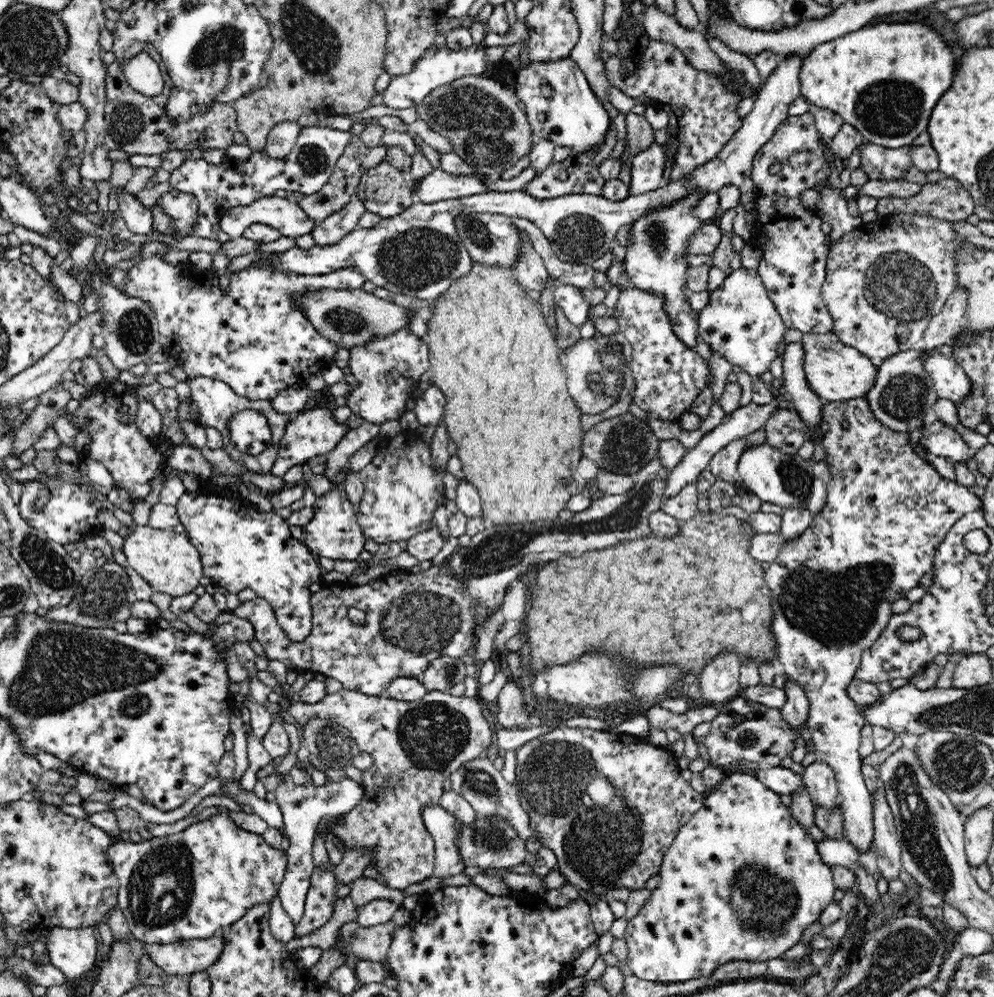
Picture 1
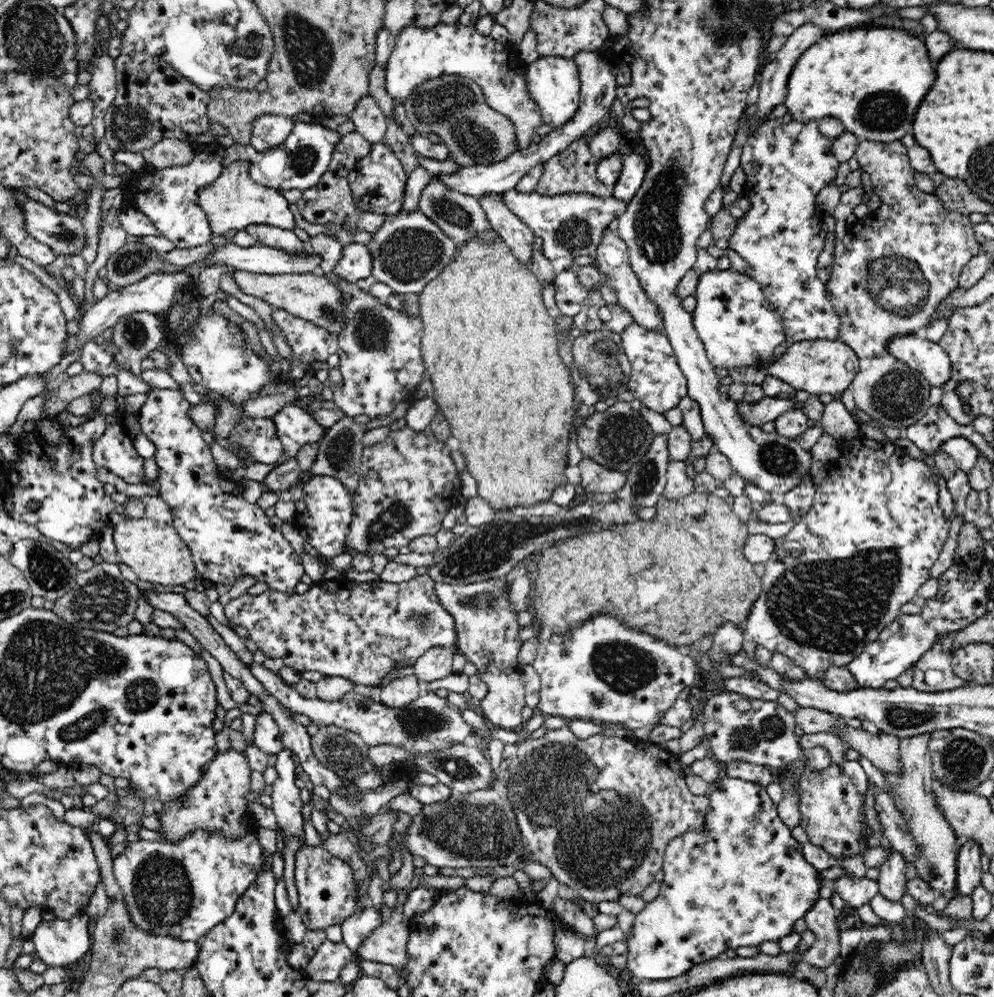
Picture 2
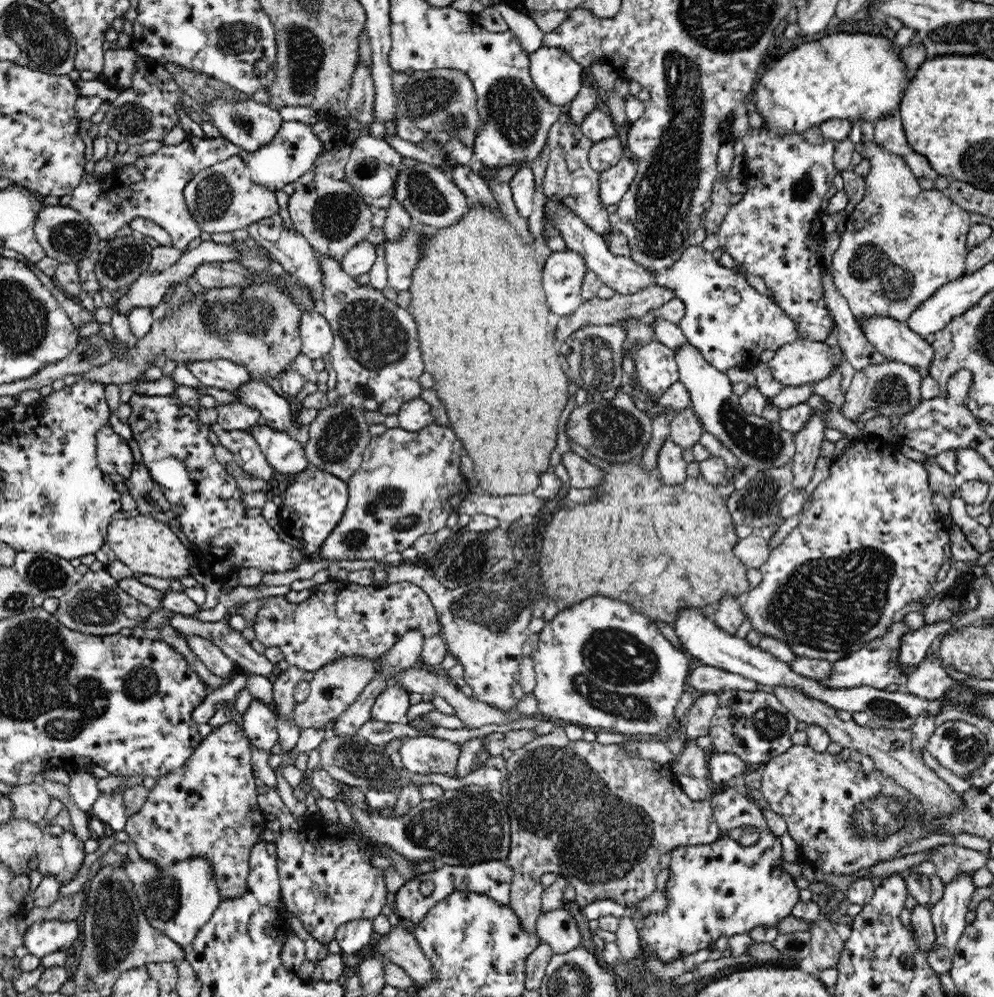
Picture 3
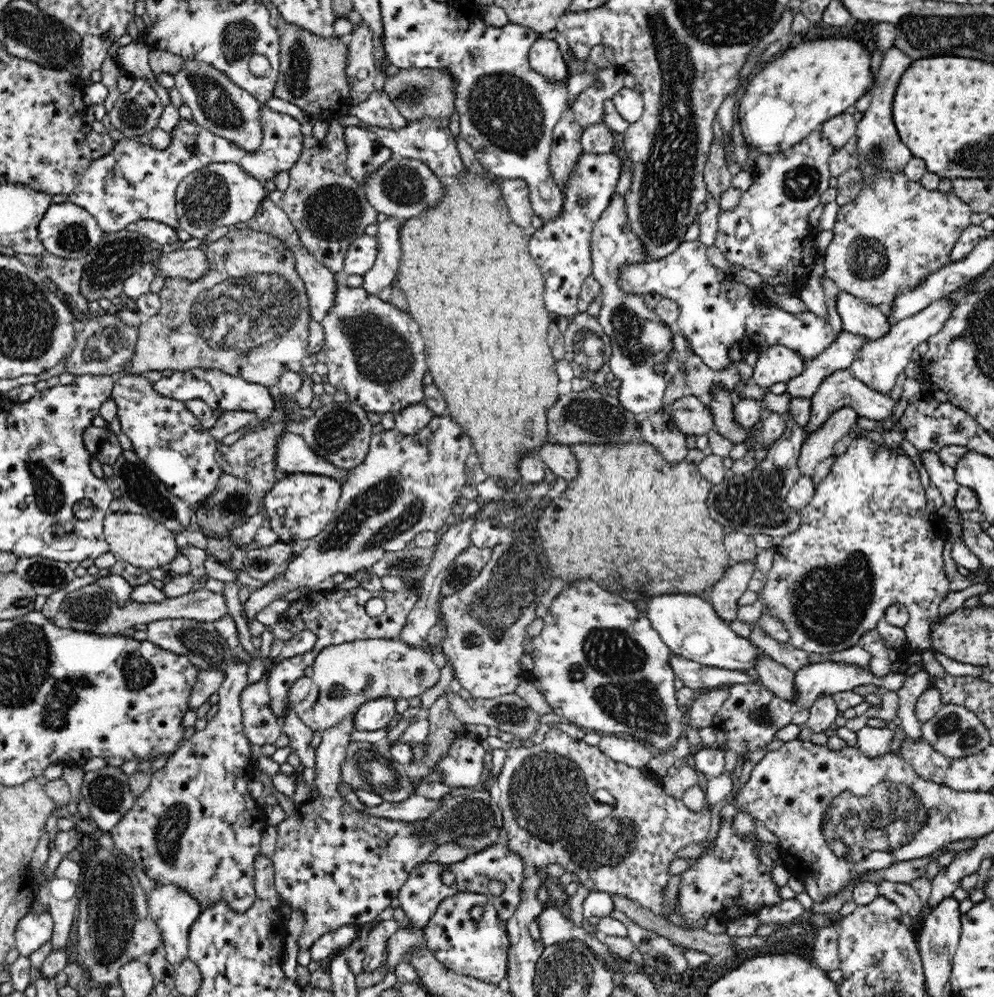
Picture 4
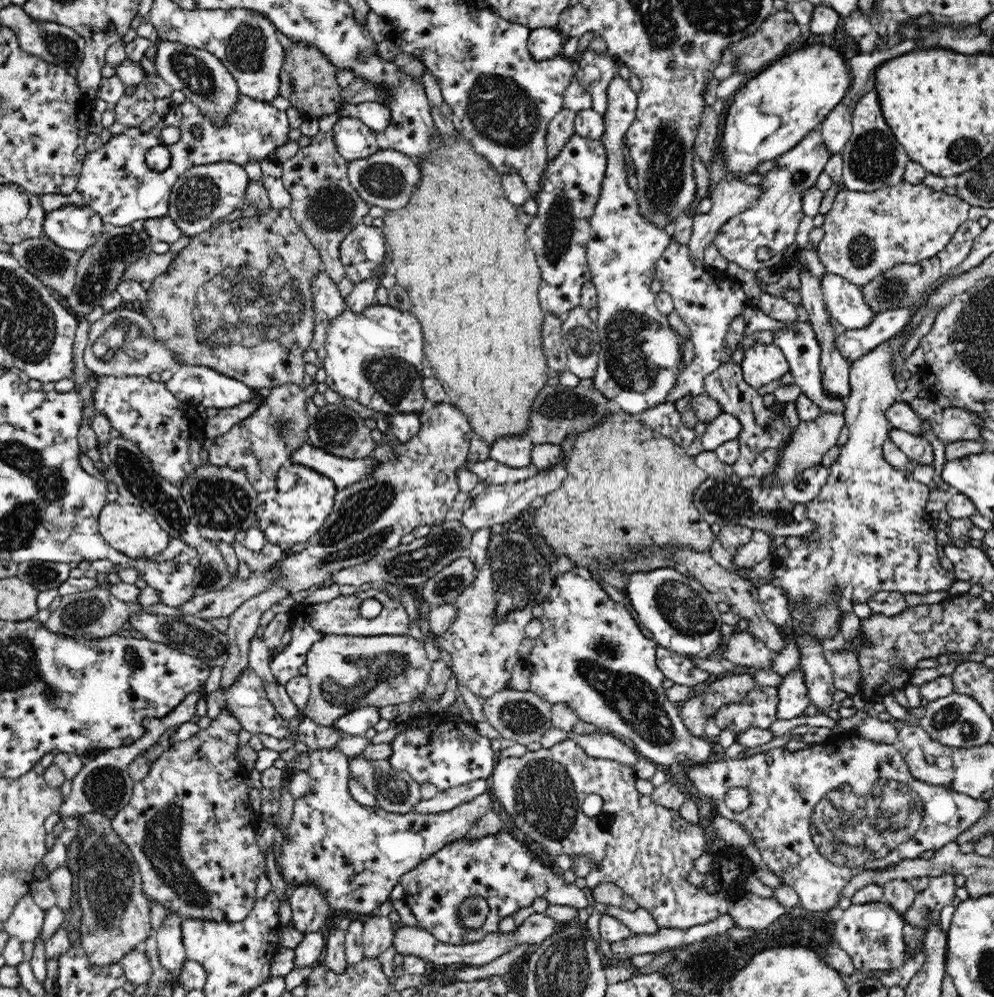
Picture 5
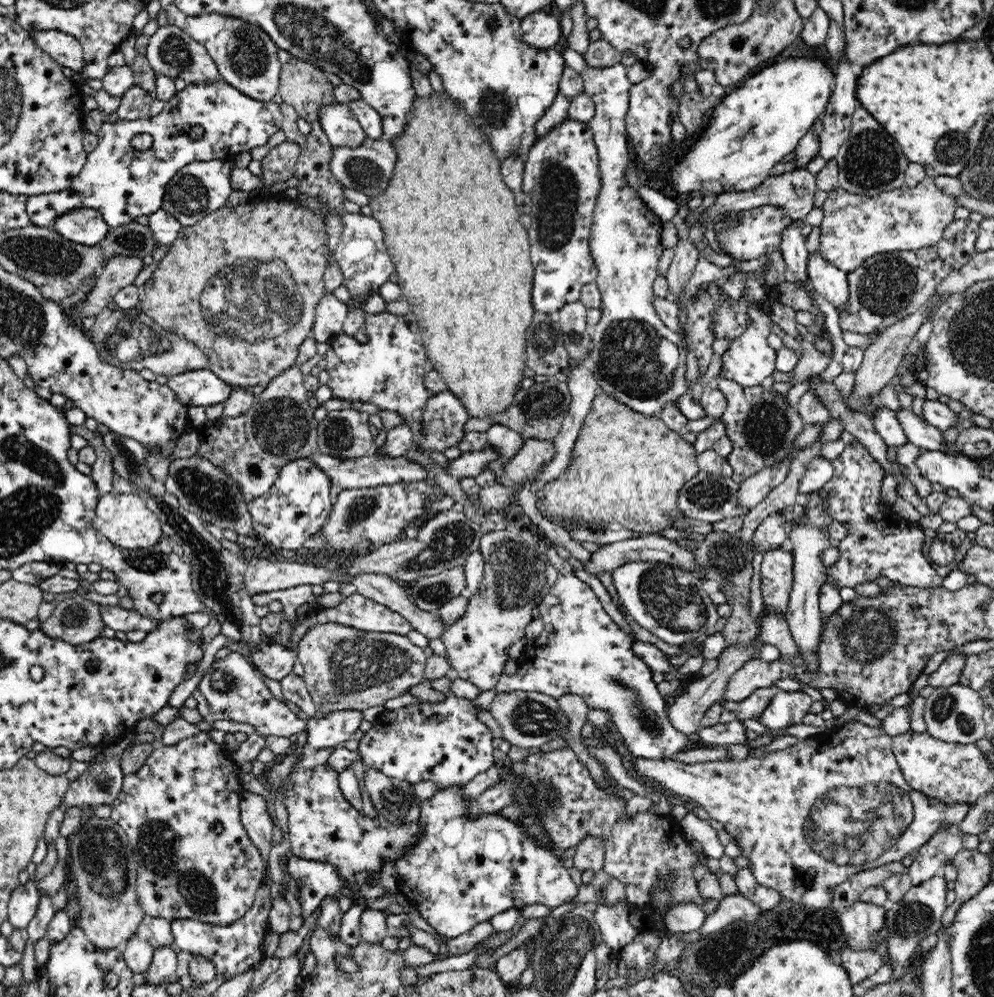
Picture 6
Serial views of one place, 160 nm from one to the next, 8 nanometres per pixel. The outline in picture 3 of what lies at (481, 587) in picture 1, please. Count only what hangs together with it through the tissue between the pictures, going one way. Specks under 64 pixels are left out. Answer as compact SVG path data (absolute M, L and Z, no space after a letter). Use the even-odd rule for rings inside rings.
M335 577L325 584L314 587L310 596L300 604L291 604L284 595L266 598L264 606L256 615L253 628L256 640L265 644L266 647L280 647L286 662L288 662L286 671L277 672L272 679L275 717L279 732L278 743L282 749L282 756L285 756L289 750L296 746L300 736L301 728L295 723L293 715L296 703L292 701L292 694L297 684L303 680L305 672L318 670L321 666L328 665L336 657L362 655L366 659L376 660L378 657L385 656L392 645L398 642L399 638L410 629L422 631L424 638L441 632L440 619L438 619L430 597L413 583L405 581L389 584L386 588L374 588L372 585L351 584Z

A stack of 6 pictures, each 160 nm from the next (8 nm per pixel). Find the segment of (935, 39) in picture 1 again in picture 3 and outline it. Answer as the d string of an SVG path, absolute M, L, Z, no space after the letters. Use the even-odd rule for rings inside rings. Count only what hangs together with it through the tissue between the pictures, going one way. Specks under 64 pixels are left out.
M843 31L825 35L785 53L760 78L754 90L755 112L762 116L764 129L778 137L802 134L831 119L876 124L877 118L899 112L902 96L910 86L906 68L901 48L892 46L884 35Z

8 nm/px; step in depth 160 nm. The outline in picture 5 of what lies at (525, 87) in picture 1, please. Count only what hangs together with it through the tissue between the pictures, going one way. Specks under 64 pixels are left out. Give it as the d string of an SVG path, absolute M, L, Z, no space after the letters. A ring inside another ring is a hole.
M540 27L530 31L528 47L532 58L536 62L551 61L562 54L563 34L554 27Z

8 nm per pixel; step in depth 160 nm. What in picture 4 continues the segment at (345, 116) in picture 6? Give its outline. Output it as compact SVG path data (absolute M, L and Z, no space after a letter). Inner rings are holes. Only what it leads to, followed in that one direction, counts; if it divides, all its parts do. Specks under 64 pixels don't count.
M348 126L344 130L344 140L347 148L346 173L363 188L366 176L377 171L379 166L382 166L393 155L389 149L386 149L386 146L379 142L377 135L372 130L360 126Z

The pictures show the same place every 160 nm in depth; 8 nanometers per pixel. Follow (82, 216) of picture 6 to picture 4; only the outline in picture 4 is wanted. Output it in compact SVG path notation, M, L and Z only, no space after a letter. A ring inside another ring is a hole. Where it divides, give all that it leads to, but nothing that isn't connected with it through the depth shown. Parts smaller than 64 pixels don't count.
M63 203L51 204L38 224L38 236L46 252L54 256L81 259L102 240L102 229L98 221L80 206Z

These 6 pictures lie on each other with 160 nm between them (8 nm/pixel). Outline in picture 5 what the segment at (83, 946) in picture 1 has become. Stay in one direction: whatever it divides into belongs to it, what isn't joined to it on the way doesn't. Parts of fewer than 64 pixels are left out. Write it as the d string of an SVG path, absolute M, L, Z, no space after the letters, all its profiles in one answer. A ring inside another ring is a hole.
M30 892L25 894L14 907L8 920L3 922L4 930L21 943L32 942L41 934L45 911L32 899Z

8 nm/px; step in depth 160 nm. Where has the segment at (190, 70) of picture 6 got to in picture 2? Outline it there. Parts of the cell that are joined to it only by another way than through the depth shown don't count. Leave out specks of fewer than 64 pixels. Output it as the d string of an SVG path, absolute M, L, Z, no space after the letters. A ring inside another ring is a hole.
M262 115L257 119L252 126L250 146L258 152L282 146L295 124L286 116Z

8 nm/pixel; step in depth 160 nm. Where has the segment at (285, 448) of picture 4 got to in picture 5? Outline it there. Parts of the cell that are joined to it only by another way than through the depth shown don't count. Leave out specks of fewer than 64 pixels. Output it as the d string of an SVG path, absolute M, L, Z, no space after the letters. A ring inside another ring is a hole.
M302 444L298 450L294 450L289 462L310 467L320 474L326 475L334 481L338 490L368 478L368 474L376 466L372 456L361 459L337 457L312 444Z

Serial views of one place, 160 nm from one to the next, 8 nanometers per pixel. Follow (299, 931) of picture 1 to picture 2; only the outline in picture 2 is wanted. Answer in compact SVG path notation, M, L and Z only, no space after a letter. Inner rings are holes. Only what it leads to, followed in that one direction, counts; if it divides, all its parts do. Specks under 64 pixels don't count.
M322 844L317 846L302 845L295 854L294 884L299 898L299 915L307 930L326 930L328 926L341 922L368 906L366 892L360 894L360 886L354 885L354 871L346 861L332 855Z

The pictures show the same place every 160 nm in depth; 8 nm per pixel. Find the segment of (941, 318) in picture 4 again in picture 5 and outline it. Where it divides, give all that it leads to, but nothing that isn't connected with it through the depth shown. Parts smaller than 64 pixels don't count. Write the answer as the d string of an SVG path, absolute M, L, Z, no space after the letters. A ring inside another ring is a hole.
M905 326L903 330L900 330L895 336L892 336L892 339L889 339L887 342L884 342L881 346L874 348L868 354L865 354L863 357L852 361L852 366L849 370L849 383L850 383L850 394L845 400L845 422L849 428L849 437L848 441L841 446L840 454L837 460L829 467L830 474L826 484L820 489L819 495L816 498L807 502L806 505L806 514L808 517L814 521L816 528L811 532L808 532L804 537L788 537L785 544L788 547L788 555L784 558L777 558L774 560L774 570L772 575L773 584L782 588L788 596L790 602L790 614L793 619L792 622L792 631L794 635L799 635L800 633L810 633L814 640L823 642L825 639L830 639L839 632L840 620L844 614L854 614L852 604L855 601L860 603L867 603L870 601L872 596L876 595L880 591L889 591L889 592L898 592L901 594L905 593L915 593L920 595L926 595L931 592L940 592L948 591L952 588L956 582L956 576L954 572L948 572L944 570L940 564L937 553L937 539L936 539L936 530L930 526L930 522L926 521L926 503L929 496L930 487L924 485L922 482L915 480L913 478L907 479L905 470L895 470L882 455L882 444L888 434L890 424L886 418L886 410L896 403L901 393L896 387L896 380L898 376L894 375L894 366L893 358L904 350L905 344L908 342L910 335L912 334L914 326Z

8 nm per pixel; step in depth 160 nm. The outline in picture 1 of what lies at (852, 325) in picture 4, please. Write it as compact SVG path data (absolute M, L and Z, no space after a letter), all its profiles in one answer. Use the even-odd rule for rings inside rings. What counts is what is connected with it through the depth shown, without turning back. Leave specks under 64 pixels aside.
M943 348L924 349L923 363L930 374L937 398L949 398L954 403L970 394L970 379L964 369Z

